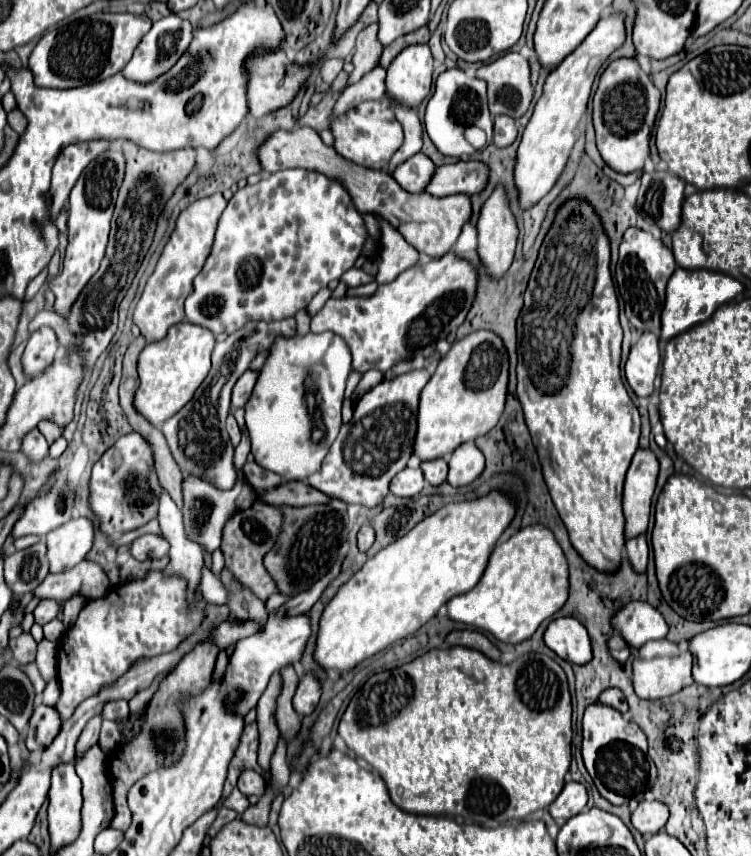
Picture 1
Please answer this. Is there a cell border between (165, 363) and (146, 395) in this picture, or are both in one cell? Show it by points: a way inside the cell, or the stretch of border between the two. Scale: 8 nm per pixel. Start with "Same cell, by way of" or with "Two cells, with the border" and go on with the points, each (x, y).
Same cell, by way of (158, 377)

